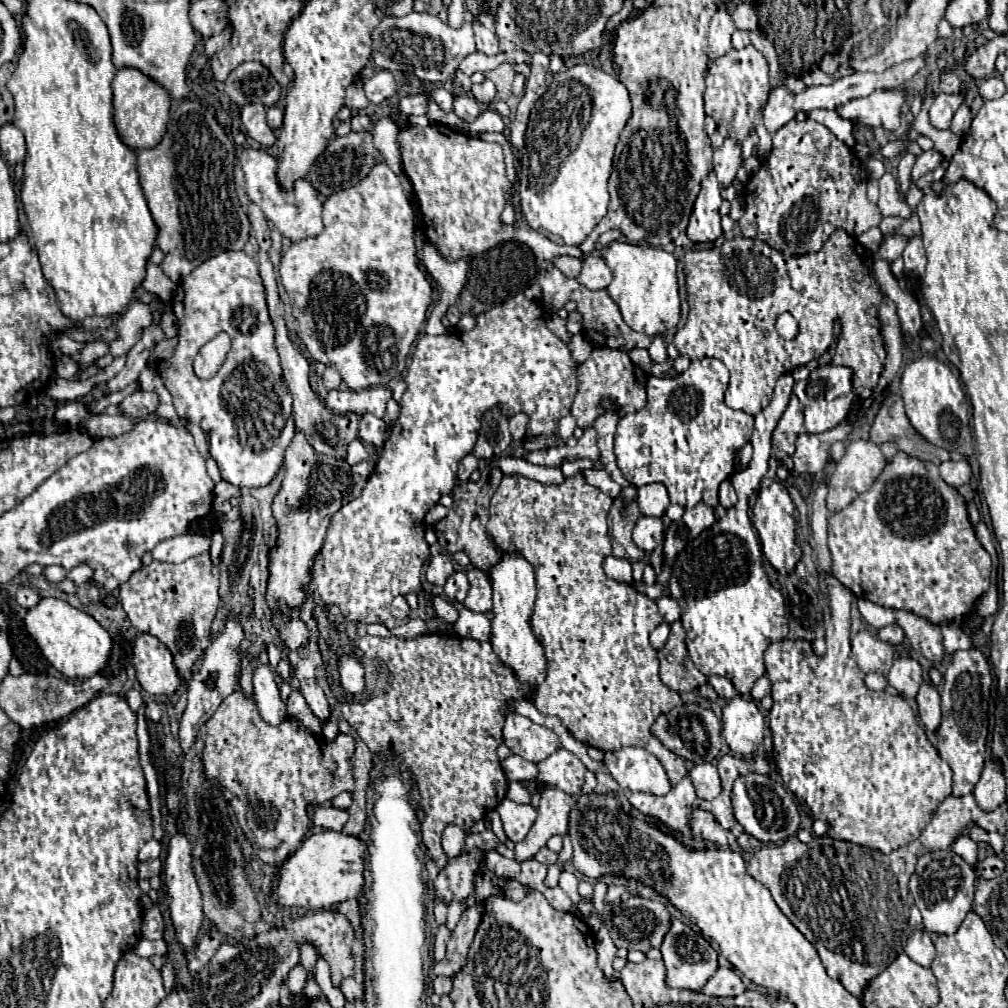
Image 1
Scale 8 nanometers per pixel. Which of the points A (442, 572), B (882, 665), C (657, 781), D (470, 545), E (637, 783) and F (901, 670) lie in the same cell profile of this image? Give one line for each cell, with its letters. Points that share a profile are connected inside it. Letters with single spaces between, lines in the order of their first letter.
A
B
C E
D
F

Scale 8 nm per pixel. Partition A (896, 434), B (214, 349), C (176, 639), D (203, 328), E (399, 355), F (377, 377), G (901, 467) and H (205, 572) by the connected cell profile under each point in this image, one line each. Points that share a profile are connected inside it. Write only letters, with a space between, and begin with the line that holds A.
A
B
C H
D
E F
G

